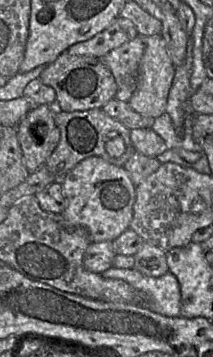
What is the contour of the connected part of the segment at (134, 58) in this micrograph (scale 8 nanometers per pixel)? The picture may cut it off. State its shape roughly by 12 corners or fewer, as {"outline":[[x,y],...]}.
{"outline":[[138,35],[101,58],[115,78],[115,98],[128,102],[144,53]]}

